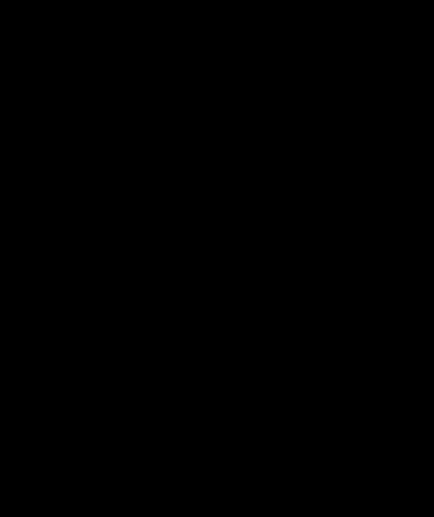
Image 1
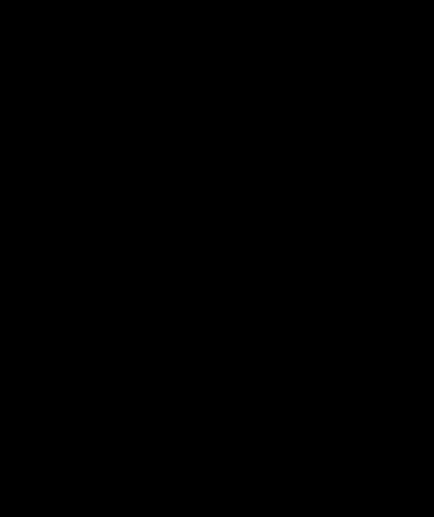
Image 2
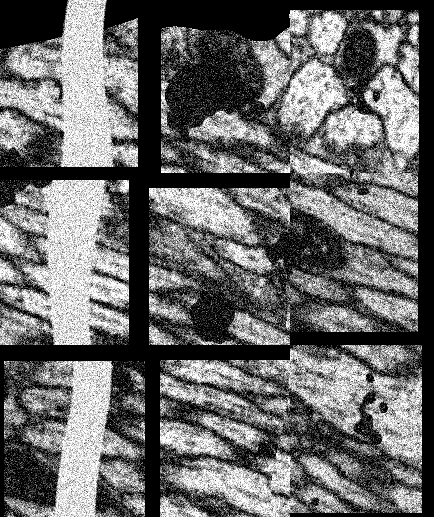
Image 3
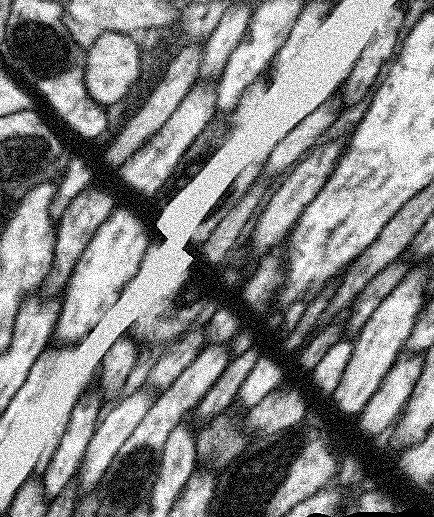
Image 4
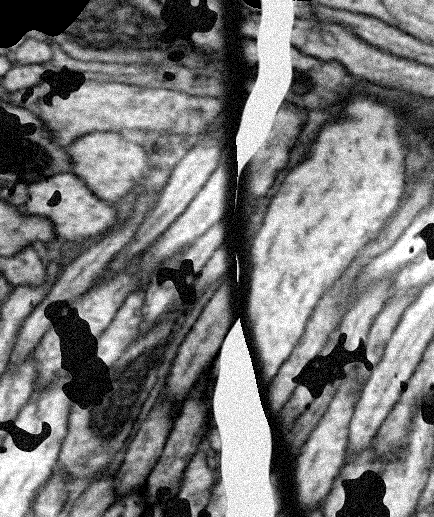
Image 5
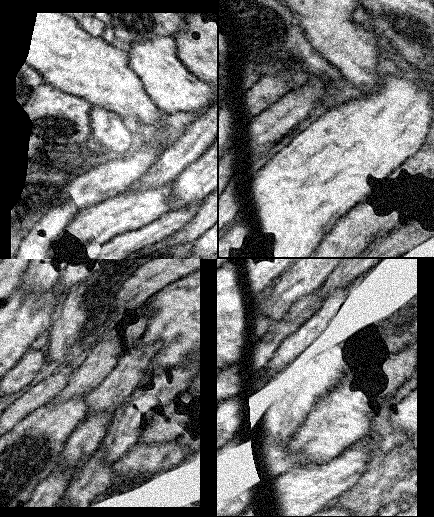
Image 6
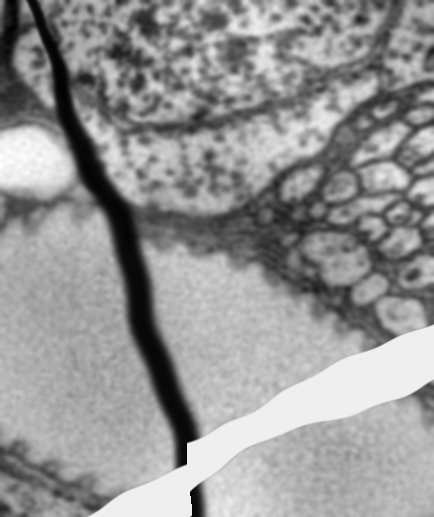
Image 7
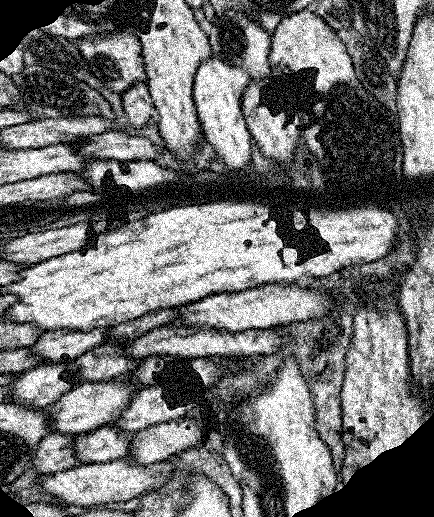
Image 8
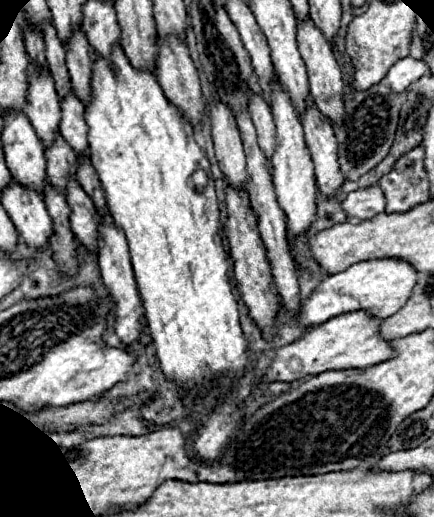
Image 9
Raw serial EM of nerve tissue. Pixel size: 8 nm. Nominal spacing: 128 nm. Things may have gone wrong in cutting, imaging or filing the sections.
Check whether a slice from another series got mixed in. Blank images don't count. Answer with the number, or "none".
7

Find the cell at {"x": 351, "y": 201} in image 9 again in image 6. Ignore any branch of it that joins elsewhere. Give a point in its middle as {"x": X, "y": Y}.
{"x": 109, "y": 131}

